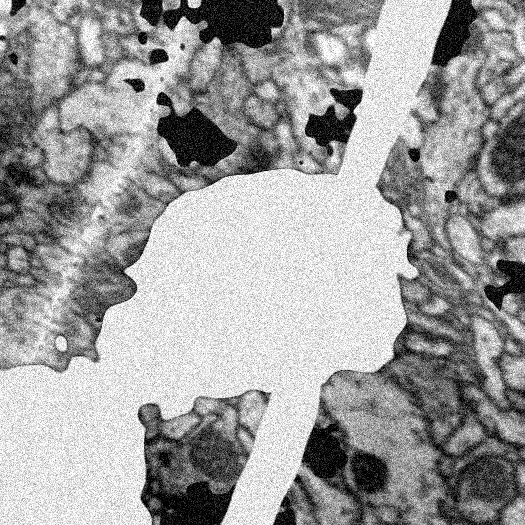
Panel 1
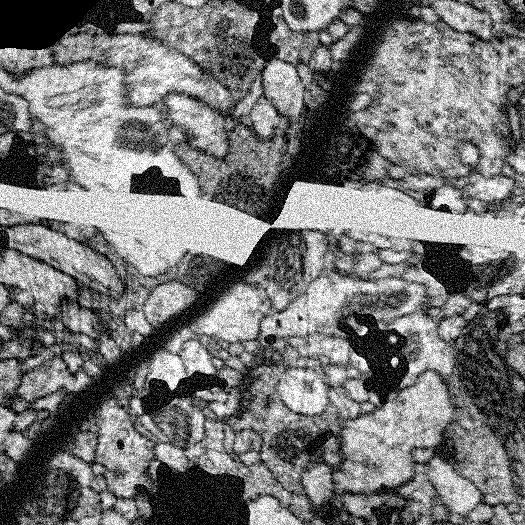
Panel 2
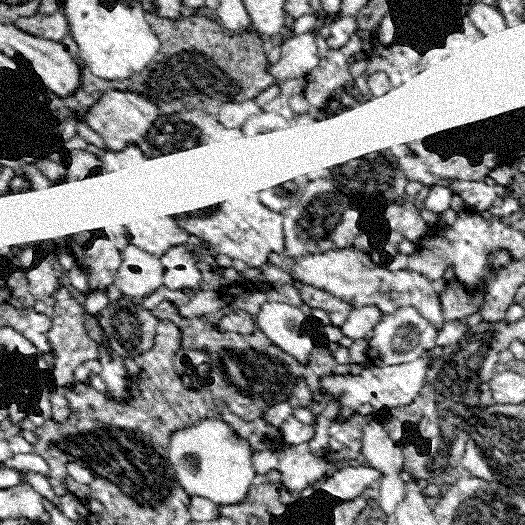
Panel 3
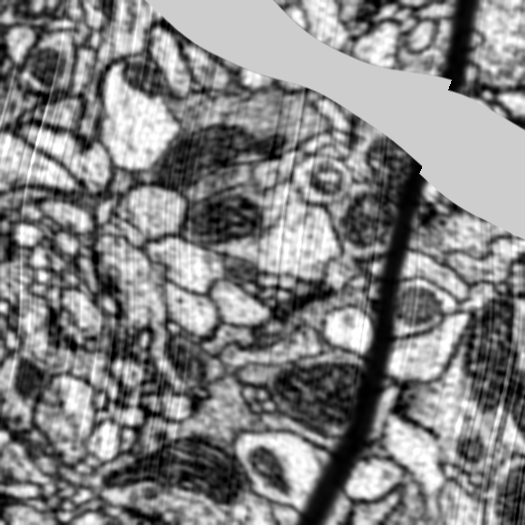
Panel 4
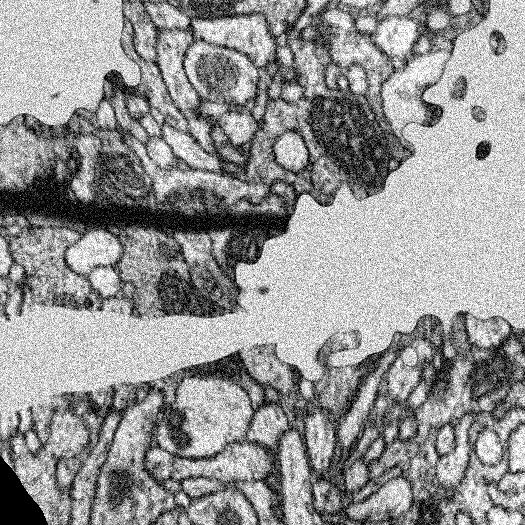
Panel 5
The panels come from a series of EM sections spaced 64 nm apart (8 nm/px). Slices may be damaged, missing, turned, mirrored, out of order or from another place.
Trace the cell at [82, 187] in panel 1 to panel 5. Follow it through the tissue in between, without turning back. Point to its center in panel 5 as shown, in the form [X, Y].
[240, 128]

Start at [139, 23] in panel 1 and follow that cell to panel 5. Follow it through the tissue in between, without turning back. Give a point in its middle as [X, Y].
[397, 35]

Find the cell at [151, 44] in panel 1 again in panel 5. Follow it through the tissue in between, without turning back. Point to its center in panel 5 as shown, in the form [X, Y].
[357, 79]

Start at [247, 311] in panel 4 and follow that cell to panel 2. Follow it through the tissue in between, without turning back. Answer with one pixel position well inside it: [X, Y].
[198, 362]

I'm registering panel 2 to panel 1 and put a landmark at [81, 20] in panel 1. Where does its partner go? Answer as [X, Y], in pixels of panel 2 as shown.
[472, 505]

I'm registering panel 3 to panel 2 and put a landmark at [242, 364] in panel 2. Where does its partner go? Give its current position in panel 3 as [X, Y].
[227, 277]

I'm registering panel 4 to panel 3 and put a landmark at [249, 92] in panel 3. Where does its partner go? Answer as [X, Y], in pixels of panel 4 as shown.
[292, 143]

